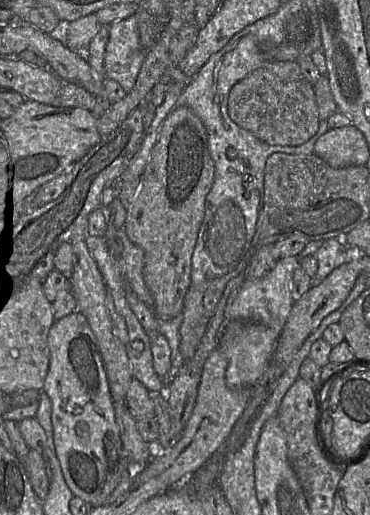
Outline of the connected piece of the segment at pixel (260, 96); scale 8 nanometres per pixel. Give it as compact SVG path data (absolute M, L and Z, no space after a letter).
M296 61L268 62L236 83L229 92L228 113L236 125L269 145L302 145L315 135L319 127L319 112L313 86L303 76Z

